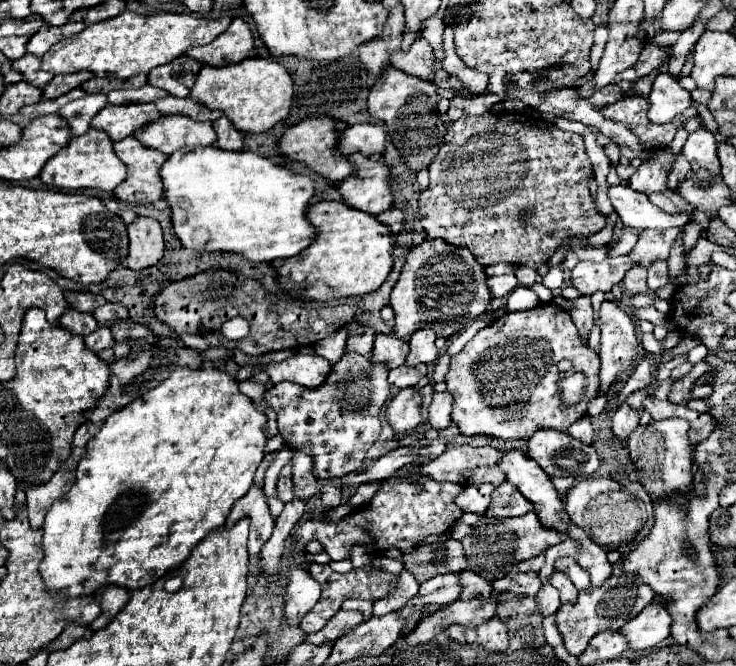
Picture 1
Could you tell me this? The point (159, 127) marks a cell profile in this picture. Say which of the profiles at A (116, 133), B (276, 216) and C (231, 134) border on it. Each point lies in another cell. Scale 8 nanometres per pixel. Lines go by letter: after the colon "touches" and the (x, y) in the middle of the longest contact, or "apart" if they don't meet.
A: touches (146, 124)
B: touches (191, 148)
C: touches (215, 132)

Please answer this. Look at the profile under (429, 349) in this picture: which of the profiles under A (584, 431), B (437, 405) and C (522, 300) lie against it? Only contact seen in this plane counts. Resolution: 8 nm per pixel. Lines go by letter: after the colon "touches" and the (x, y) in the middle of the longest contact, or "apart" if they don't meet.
A: apart
B: apart
C: apart

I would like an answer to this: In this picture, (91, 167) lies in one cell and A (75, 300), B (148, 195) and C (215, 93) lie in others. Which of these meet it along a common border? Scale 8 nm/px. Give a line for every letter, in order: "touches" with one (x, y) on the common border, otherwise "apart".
A: apart
B: touches (124, 165)
C: apart

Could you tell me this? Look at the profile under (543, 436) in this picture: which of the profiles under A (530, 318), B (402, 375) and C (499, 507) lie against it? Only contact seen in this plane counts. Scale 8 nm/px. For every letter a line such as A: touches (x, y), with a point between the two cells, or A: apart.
A: touches (546, 429)
B: apart
C: apart

